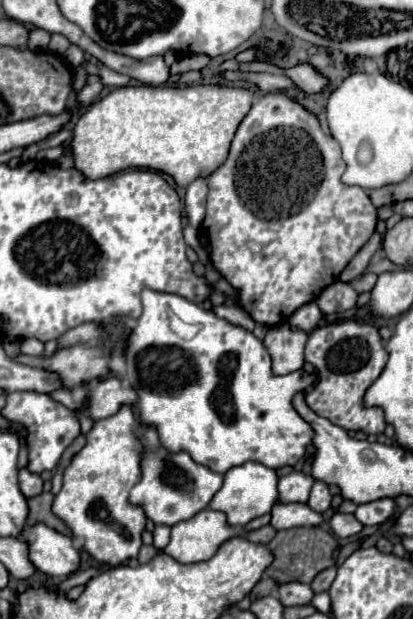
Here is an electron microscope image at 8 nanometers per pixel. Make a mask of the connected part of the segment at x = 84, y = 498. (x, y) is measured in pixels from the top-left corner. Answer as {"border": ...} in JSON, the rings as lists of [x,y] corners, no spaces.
{"border":[[[123,406],[115,416],[95,422],[93,430],[87,434],[85,448],[65,468],[63,488],[53,502],[53,514],[67,524],[67,528],[73,532],[75,538],[83,540],[83,548],[91,554],[91,558],[95,558],[103,566],[119,566],[131,558],[137,558],[139,548],[143,544],[141,534],[145,530],[147,516],[139,506],[133,506],[127,500],[131,486],[135,486],[135,482],[139,482],[141,478],[139,456],[141,456],[141,440],[133,430],[133,410],[129,406]]]}

